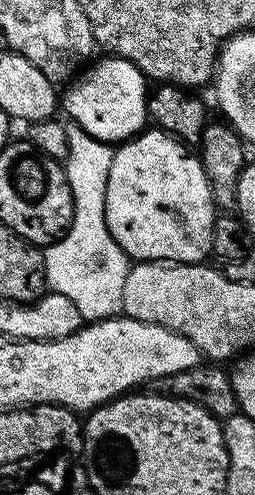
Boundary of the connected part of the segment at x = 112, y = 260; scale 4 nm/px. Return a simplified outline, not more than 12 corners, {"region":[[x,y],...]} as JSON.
{"region":[[65,124],[73,221],[45,279],[82,321],[121,312],[130,257],[107,230],[114,149]]}

